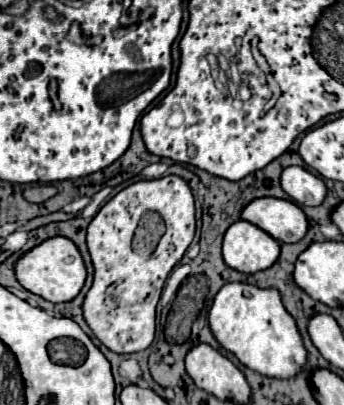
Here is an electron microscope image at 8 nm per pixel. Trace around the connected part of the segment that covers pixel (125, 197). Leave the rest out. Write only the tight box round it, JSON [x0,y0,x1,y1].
[83,176,195,354]

